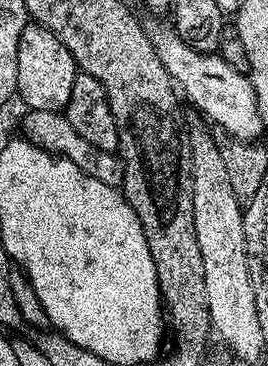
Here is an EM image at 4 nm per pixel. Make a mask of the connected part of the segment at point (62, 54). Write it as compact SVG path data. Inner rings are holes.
M28 25L25 33L21 33L21 45L17 45L17 95L20 100L23 98L24 108L62 112L71 100L76 74L69 49L49 29Z

